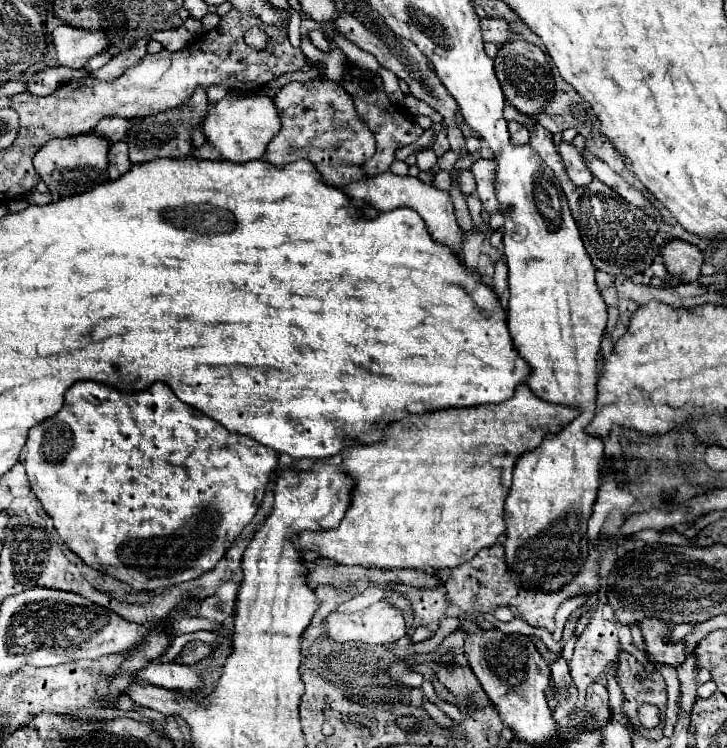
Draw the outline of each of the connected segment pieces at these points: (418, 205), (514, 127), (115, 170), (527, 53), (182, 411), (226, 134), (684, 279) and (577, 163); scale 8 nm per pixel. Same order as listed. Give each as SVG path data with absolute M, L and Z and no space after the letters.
M391 171L381 173L377 177L371 179L363 179L363 181L355 181L355 183L347 183L343 187L345 195L351 199L351 203L357 205L357 201L369 201L371 205L375 205L379 211L391 211L395 207L413 207L425 221L431 239L435 239L437 243L449 247L455 255L461 253L463 249L463 231L459 229L457 221L455 221L455 213L453 213L453 203L447 191L439 191L427 183L421 183L417 177L399 177Z
M511 121L509 123L509 135L511 135L511 143L513 145L527 145L529 143L529 131L521 123Z
M125 141L113 143L113 147L109 151L109 177L119 179L129 169L131 169L131 161L127 157L127 143Z
M513 39L507 41L505 45L499 47L497 57L493 59L495 63L495 73L501 83L501 89L505 93L505 99L523 115L535 115L537 111L543 109L543 105L549 103L553 95L553 75L549 69L549 61L545 59L545 53L523 39Z
M79 381L67 389L65 405L57 415L51 419L45 419L43 423L35 425L29 431L23 465L27 471L29 483L37 499L41 501L45 513L53 519L53 525L59 537L85 565L131 585L135 591L157 591L161 587L173 587L173 585L193 581L205 571L211 571L217 565L217 561L223 559L223 555L233 545L241 529L257 513L263 501L263 493L269 483L269 477L277 465L277 451L263 447L261 443L255 443L255 439L247 439L243 435L231 435L221 423L207 419L201 411L195 411L193 407L187 407L187 403L179 401L165 383L153 383L151 387L147 387L147 391L141 391L141 393L119 393L117 389L111 389L109 385L103 385L103 383Z
M229 93L219 103L209 105L209 115L203 123L207 141L221 153L223 159L235 163L247 163L261 159L267 151L269 141L279 133L281 119L273 99L267 93Z
M673 239L663 249L663 261L671 279L679 283L693 283L699 277L703 265L703 253L691 243Z
M559 141L557 143L557 149L563 157L563 163L565 163L565 169L567 169L567 175L569 179L575 183L575 185L587 185L591 183L593 175L583 159L583 155L577 151L577 147L573 143L567 143L567 141Z

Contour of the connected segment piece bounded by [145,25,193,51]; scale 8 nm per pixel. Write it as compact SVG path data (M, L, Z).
M181 25L177 29L167 29L167 31L155 31L145 39L145 45L149 41L159 41L167 51L179 51L183 47L187 47L193 41L193 35Z

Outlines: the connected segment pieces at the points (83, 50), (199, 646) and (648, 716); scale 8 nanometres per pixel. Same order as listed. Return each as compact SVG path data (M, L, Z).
M59 25L53 31L53 43L59 65L77 69L83 67L93 55L99 55L111 47L111 39L105 31L85 31L71 25Z
M191 641L183 647L183 651L177 655L177 663L181 665L193 665L193 663L199 663L203 661L209 653L211 653L211 645L209 643L201 643L201 641Z
M643 705L639 709L639 721L641 721L643 727L653 729L659 723L659 709L657 707L651 707L651 705Z

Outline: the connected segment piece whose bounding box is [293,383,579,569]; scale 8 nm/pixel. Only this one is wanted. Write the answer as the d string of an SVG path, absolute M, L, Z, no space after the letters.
M519 383L515 387L515 395L499 405L477 405L477 407L465 407L465 409L447 409L447 411L435 411L435 413L425 413L421 417L415 417L415 421L409 423L393 423L387 429L387 441L373 443L373 445L351 445L345 449L345 459L343 467L357 477L357 485L351 495L351 505L337 529L331 531L319 531L319 533L309 533L303 531L293 543L295 547L301 547L301 551L317 551L321 557L333 559L341 565L361 565L361 567L379 567L379 569L453 569L459 567L461 563L473 559L473 555L485 547L493 547L499 539L499 535L505 533L505 497L511 487L511 473L515 467L515 461L531 449L537 449L543 441L545 435L549 433L559 433L561 427L571 423L571 417L577 417L579 409L577 407L567 407L567 405L553 405L547 401L541 401L539 397L533 395L533 391L525 385Z

